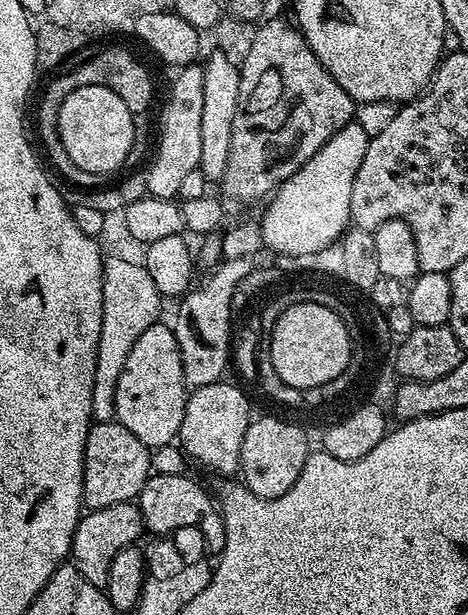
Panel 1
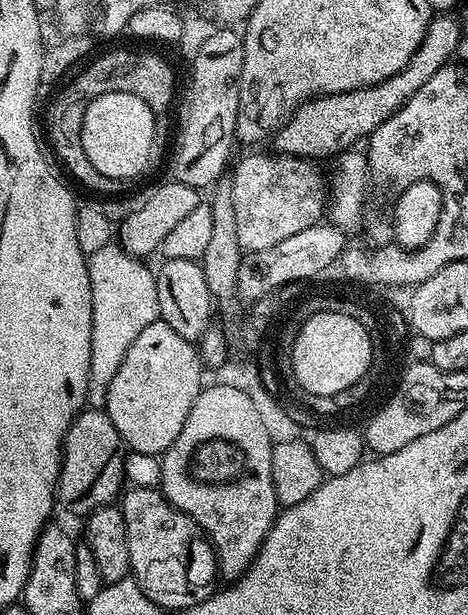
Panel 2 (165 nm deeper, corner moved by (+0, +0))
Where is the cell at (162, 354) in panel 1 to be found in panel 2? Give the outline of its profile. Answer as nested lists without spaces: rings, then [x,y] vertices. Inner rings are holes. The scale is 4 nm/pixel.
[[[165,320],[146,326],[134,346],[126,350],[104,403],[121,441],[134,452],[154,457],[163,454],[186,426],[186,414],[190,414],[190,406],[194,406],[202,387],[203,371],[201,355],[193,341],[170,330]]]

